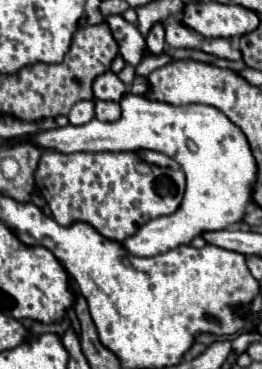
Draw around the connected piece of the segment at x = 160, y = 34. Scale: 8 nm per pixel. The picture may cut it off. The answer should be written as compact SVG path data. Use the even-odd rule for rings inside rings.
M154 25L152 31L146 37L146 45L150 55L160 55L164 51L164 27L162 25Z

